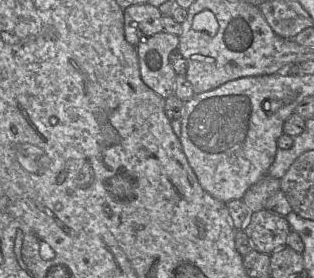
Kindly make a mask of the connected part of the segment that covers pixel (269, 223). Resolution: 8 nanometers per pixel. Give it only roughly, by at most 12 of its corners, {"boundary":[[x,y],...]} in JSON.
{"boundary":[[263,208],[243,230],[254,250],[270,255],[287,245],[285,216]]}

